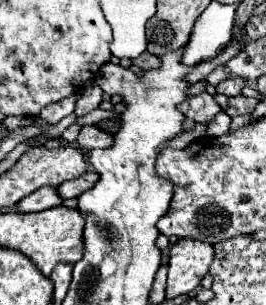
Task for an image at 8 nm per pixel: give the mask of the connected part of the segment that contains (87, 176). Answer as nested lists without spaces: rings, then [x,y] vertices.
[[[84,172],[82,176],[74,178],[74,180],[66,180],[58,186],[58,196],[62,200],[66,198],[78,198],[86,188],[92,188],[94,186],[94,180],[98,180],[98,174],[96,172]]]

